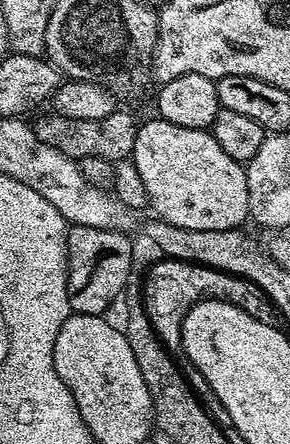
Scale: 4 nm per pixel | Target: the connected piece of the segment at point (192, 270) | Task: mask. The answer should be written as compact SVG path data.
M195 262L179 264L169 272L151 275L142 285L142 304L148 314L152 328L165 348L171 352L181 348L181 321L184 314L201 299L224 300L225 294L231 294L229 280L233 276L223 270L207 267Z

